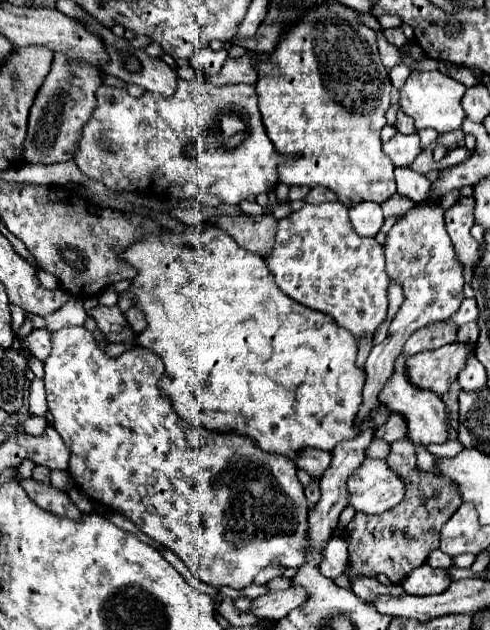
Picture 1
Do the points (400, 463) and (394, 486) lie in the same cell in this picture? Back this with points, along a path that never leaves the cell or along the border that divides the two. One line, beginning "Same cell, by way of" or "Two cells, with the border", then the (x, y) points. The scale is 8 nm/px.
Two cells, with the border (368, 514), (386, 513), (394, 509), (404, 499), (406, 480), (398, 473), (392, 472), (386, 460)

